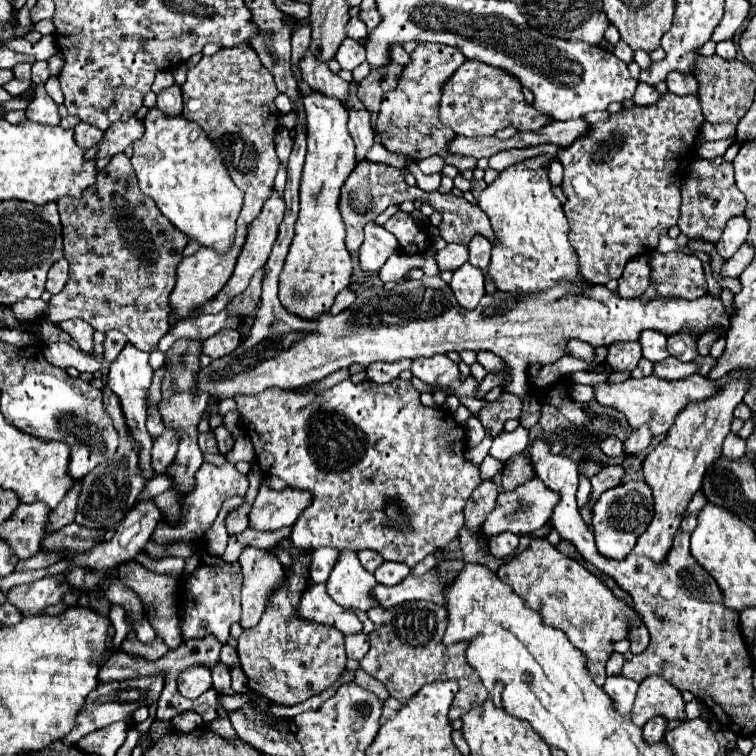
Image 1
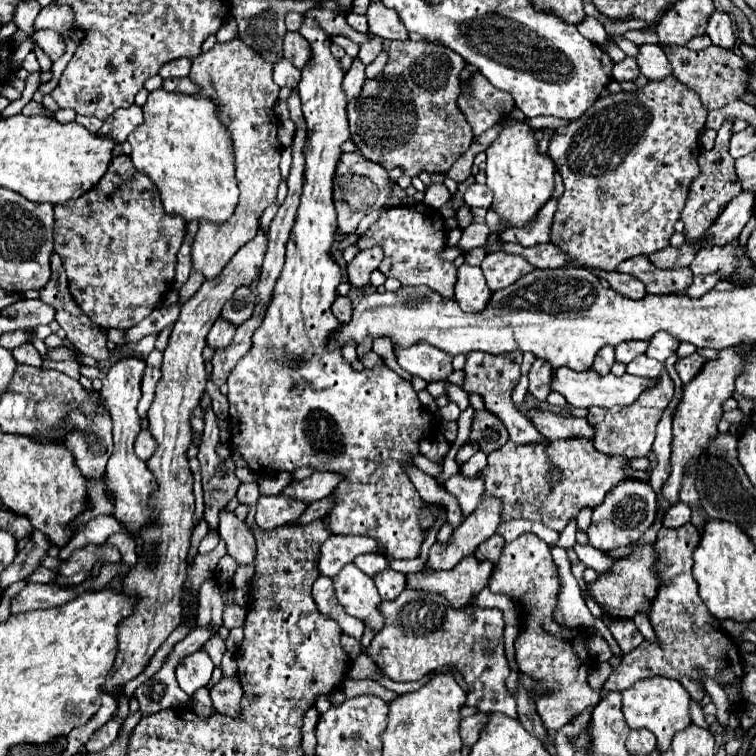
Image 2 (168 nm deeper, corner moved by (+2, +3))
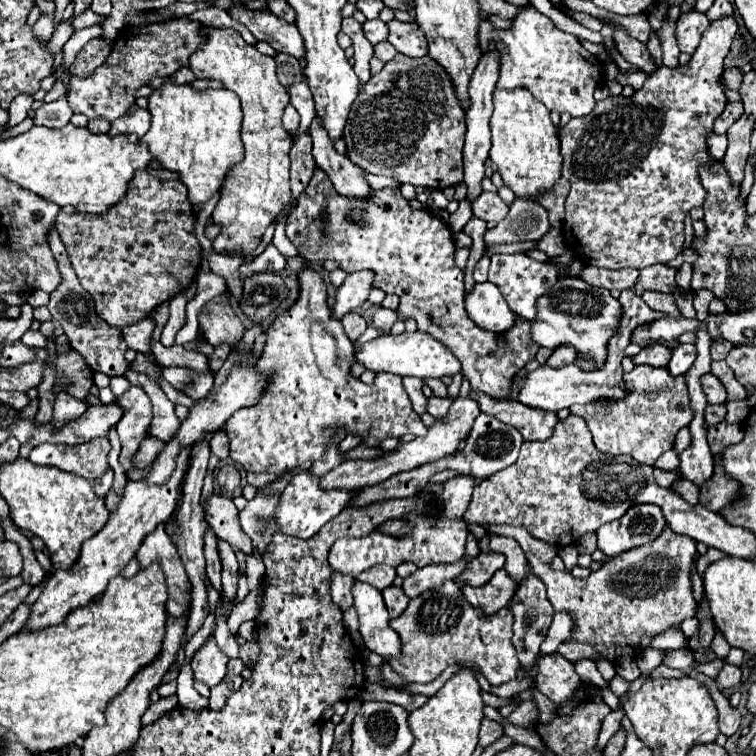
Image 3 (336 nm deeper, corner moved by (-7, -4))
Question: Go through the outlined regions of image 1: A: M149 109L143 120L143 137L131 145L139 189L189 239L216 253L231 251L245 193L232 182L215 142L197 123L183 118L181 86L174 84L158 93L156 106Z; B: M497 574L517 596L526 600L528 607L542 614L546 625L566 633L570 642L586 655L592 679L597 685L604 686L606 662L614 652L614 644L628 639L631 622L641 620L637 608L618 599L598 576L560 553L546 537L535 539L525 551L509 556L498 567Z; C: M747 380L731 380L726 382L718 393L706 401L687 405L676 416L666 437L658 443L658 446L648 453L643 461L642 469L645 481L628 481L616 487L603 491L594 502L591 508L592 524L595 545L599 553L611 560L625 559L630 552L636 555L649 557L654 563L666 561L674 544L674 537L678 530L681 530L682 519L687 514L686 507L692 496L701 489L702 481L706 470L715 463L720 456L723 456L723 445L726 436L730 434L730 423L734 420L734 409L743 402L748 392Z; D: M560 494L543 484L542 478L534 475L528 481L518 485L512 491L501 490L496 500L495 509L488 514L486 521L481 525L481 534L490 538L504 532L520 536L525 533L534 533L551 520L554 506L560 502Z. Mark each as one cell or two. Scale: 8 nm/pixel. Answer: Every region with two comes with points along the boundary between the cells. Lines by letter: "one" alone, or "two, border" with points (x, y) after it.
A: two, border (155, 106), (170, 116), (181, 115)
B: one
C: two, border (645, 481), (652, 494), (654, 514), (638, 537), (633, 551)
D: one

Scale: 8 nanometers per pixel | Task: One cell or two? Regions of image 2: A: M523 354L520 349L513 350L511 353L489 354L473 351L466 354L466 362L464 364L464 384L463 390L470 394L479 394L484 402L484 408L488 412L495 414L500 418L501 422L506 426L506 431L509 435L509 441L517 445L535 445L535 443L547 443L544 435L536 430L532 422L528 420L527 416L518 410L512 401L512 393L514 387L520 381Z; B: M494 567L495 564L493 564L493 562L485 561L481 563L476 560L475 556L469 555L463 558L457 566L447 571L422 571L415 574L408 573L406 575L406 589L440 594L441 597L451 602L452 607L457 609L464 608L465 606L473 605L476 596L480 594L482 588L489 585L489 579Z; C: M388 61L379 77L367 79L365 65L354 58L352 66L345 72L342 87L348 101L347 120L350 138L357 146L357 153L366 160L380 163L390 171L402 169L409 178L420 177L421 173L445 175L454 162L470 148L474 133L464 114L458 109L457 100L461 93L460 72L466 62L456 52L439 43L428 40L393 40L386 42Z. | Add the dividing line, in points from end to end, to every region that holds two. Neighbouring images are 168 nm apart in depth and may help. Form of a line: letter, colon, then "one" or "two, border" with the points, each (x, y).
A: one
B: one
C: two, border (366, 78), (363, 81), (360, 92), (353, 100), (349, 101)

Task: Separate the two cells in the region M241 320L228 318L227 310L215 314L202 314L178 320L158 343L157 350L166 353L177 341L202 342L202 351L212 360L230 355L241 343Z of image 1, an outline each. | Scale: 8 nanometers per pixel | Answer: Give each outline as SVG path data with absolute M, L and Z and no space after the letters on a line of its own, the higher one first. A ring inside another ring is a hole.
M227 310L215 314L202 314L199 317L188 317L178 320L178 323L171 326L158 343L157 350L166 353L177 341L195 340L204 342L205 339L215 335L218 331L228 328L240 329L243 325L237 318L228 318Z
M228 328L218 331L215 335L208 337L202 342L202 351L212 360L230 355L234 349L241 343L243 333L240 335L240 329Z

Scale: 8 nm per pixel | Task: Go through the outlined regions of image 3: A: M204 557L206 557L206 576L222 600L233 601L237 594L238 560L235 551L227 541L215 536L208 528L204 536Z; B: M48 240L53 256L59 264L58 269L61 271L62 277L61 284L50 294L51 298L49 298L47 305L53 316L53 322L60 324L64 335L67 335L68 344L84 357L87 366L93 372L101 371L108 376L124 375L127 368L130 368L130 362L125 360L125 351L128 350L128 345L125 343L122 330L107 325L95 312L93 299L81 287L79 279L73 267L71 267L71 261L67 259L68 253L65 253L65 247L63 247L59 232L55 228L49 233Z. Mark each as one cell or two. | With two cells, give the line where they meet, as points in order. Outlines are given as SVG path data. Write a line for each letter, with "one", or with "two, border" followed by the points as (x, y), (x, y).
A: two, border (217, 537), (215, 548), (221, 565), (220, 581), (223, 594)
B: one

